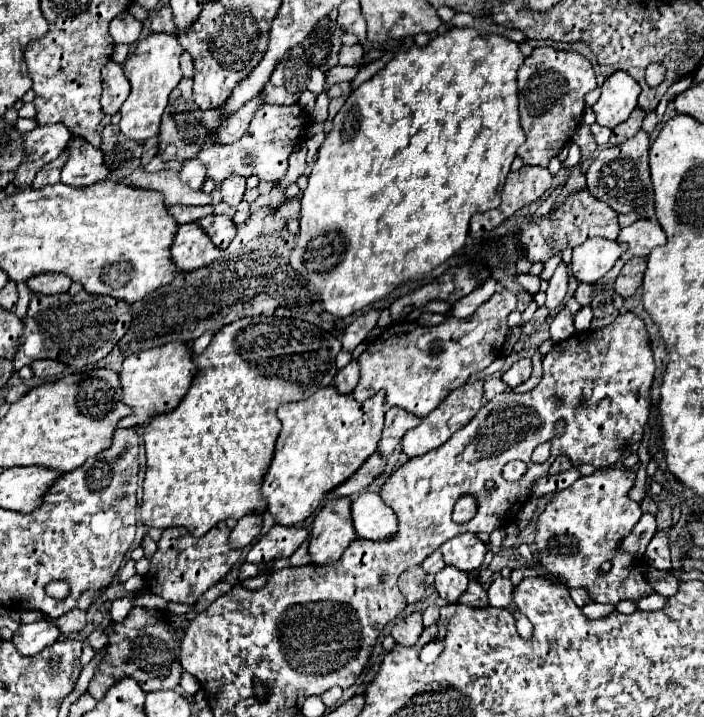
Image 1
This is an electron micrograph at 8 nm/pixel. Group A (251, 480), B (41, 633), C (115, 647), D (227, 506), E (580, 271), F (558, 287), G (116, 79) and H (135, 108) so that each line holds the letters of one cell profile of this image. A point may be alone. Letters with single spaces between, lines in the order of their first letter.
A D
B
C
E
F
G
H

